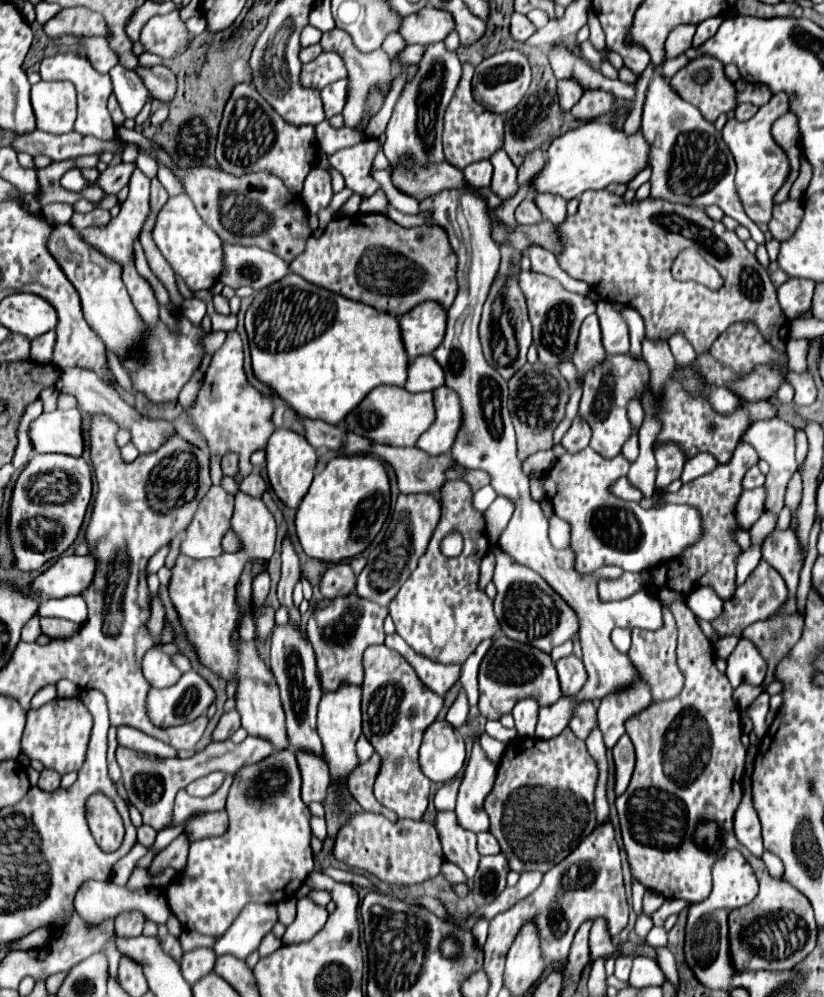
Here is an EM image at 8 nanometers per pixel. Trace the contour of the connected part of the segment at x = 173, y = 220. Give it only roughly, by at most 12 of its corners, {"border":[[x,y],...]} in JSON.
{"border":[[186,193],[168,199],[152,235],[189,289],[210,289],[222,239]]}

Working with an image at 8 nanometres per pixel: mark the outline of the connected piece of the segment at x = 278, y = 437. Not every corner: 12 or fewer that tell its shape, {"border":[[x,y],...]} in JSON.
{"border":[[276,429],[266,445],[274,493],[296,509],[312,483],[316,451]]}

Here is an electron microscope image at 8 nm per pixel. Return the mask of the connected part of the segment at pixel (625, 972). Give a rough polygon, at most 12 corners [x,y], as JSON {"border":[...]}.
{"border":[[632,957],[616,959],[616,975],[620,981],[628,981]]}

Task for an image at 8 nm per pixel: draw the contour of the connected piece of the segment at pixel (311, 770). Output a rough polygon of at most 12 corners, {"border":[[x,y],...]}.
{"border":[[296,751],[302,801],[324,801],[330,785],[326,761]]}

